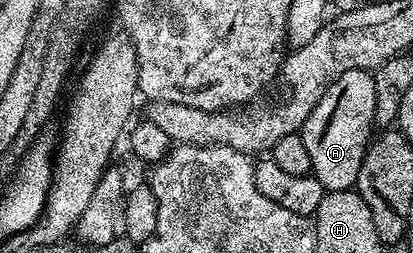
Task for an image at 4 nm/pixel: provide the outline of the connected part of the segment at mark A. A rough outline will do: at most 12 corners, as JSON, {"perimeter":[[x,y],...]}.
{"perimeter":[[340,74],[300,135],[327,192],[357,185],[376,82]]}

